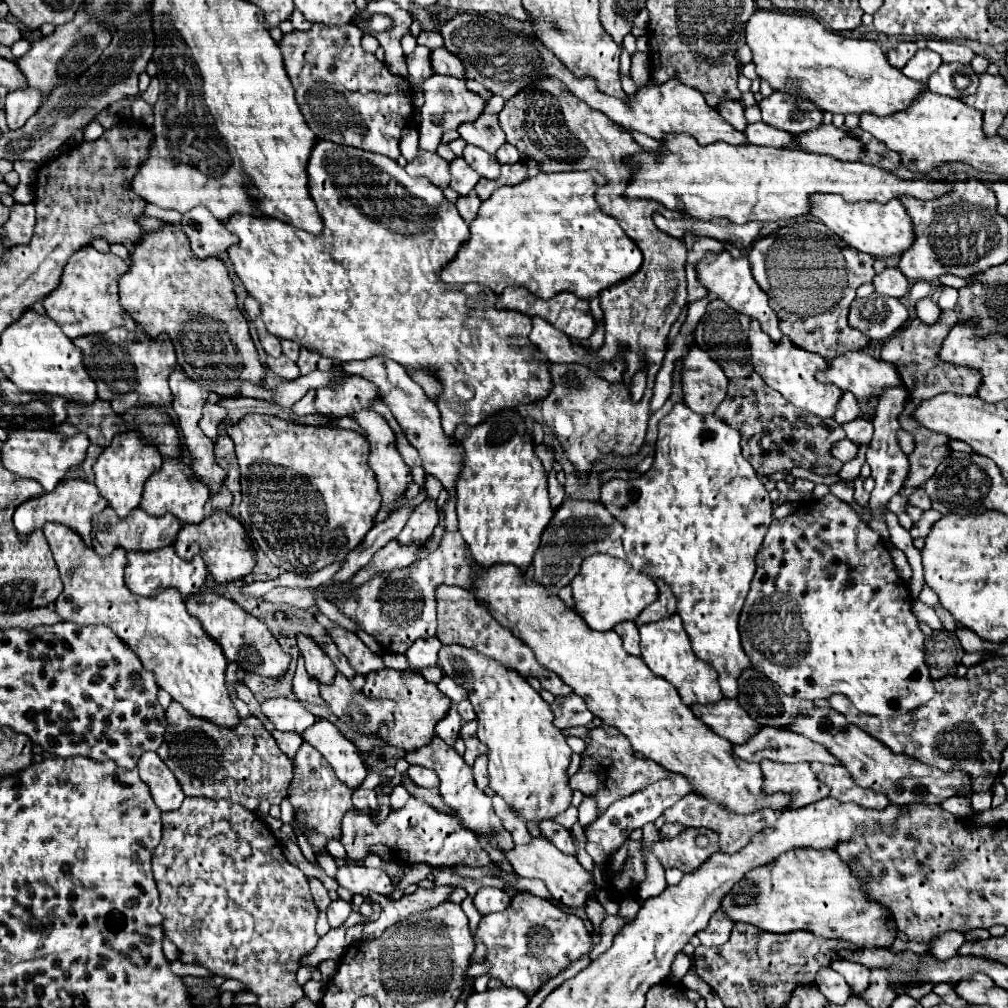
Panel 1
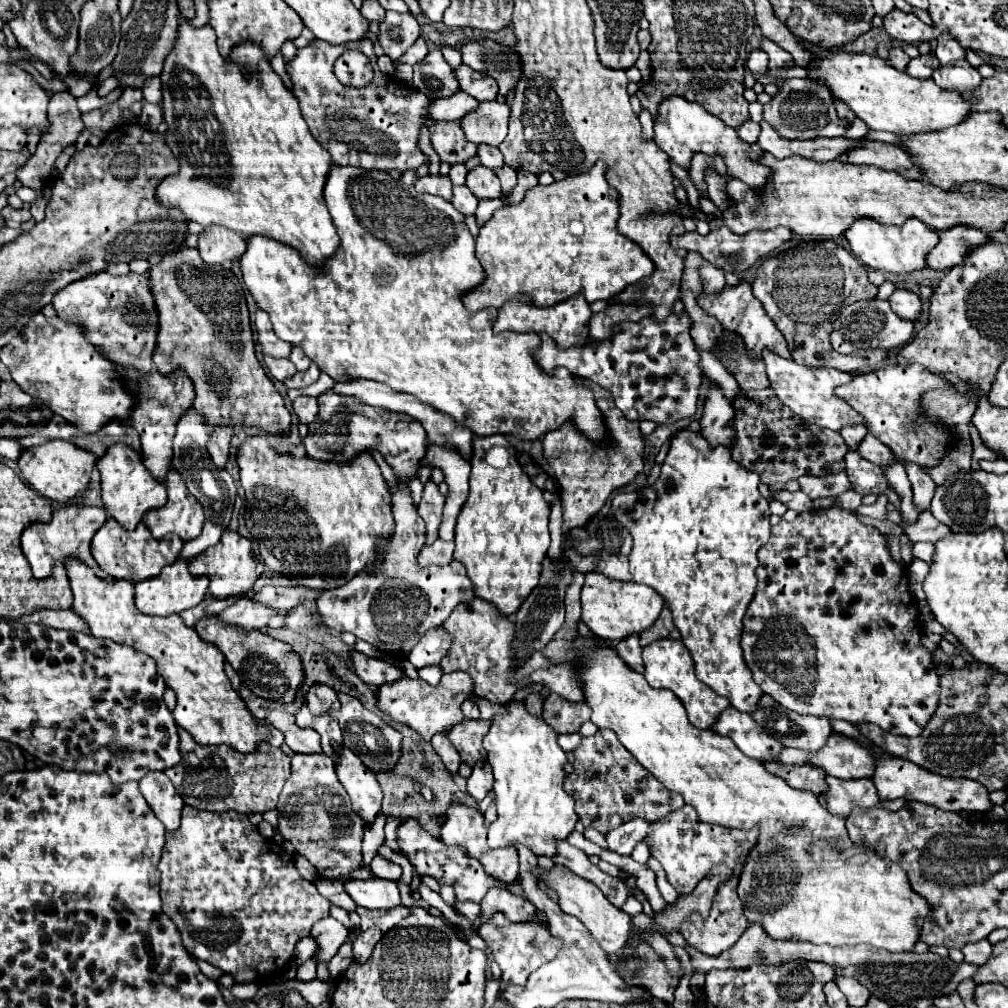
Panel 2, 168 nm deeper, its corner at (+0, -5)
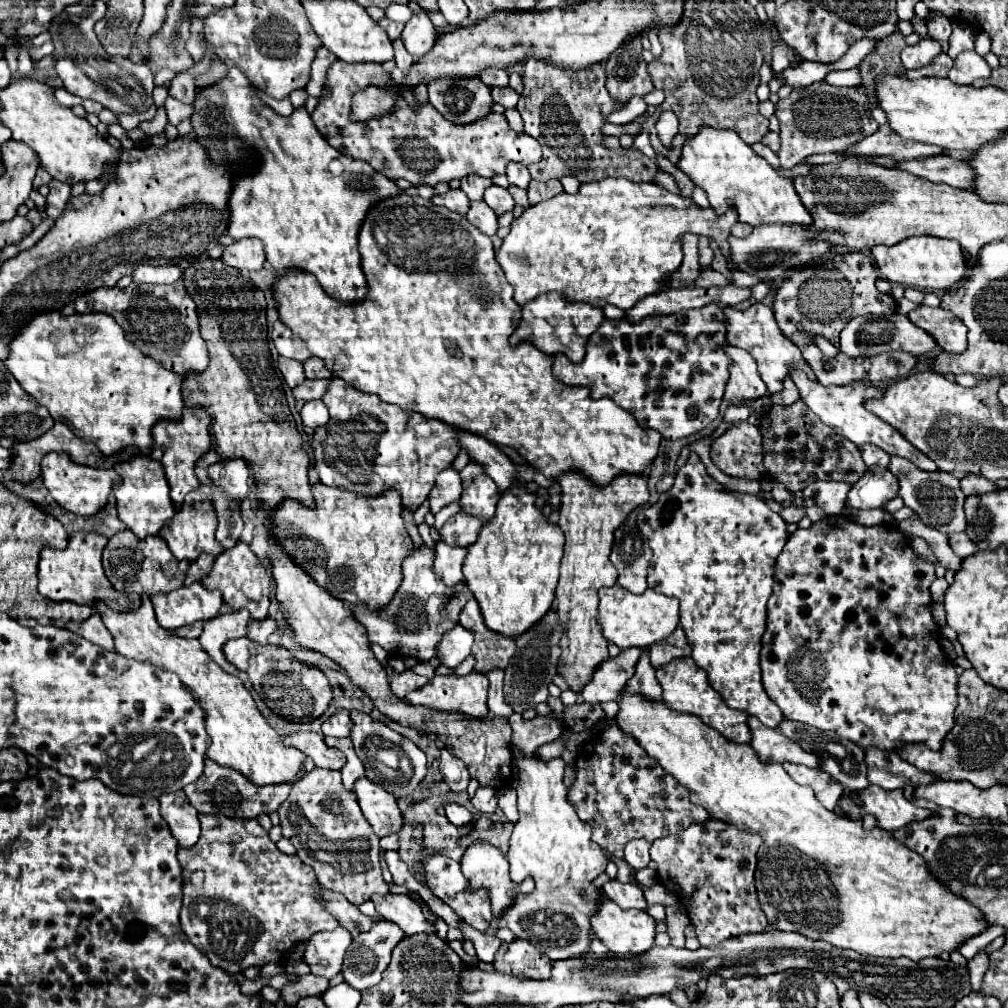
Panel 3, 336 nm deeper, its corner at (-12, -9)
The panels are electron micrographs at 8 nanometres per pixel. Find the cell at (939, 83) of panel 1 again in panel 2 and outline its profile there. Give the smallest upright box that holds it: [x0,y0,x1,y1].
[932,61,982,95]

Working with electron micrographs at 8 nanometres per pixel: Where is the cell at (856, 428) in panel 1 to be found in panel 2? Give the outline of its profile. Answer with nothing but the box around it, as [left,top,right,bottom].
[856,433,896,465]

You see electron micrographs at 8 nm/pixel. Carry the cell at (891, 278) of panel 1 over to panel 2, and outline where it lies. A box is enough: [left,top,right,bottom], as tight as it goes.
[890,289,922,321]

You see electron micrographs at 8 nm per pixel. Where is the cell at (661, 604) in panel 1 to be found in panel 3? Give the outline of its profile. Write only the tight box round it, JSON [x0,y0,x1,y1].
[650,627,690,669]

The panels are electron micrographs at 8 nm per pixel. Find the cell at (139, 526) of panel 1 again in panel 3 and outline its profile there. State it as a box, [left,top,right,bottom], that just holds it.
[104,531,188,595]

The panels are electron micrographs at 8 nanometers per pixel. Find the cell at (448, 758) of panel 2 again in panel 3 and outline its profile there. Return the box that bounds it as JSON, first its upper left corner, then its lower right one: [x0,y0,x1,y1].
[440,749,470,793]

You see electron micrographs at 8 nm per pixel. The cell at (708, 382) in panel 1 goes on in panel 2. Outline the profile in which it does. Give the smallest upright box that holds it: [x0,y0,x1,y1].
[700,383,734,445]

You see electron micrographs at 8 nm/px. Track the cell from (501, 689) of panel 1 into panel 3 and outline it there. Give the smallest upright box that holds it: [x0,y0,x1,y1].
[502,753,608,959]

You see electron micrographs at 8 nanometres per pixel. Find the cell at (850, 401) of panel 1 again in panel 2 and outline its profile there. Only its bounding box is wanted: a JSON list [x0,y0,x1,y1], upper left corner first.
[840,425,868,449]

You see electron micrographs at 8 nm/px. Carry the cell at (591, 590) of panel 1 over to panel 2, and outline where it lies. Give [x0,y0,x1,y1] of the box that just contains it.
[582,573,664,639]

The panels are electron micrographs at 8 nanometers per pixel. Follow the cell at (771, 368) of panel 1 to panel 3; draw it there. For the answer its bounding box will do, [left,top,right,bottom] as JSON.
[790,371,938,471]

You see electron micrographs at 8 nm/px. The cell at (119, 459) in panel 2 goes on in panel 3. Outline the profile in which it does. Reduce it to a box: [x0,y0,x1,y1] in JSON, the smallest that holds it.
[114,457,176,539]

